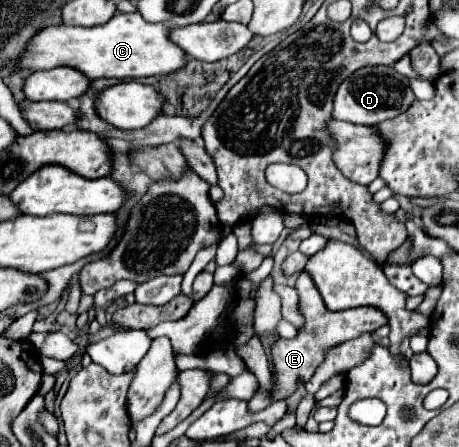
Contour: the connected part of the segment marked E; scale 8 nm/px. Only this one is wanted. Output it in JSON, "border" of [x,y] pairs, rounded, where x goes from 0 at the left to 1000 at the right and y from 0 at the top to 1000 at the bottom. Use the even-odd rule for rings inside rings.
{"border":[[[660,606],[643,633],[651,655],[651,700],[660,705],[664,723],[647,736],[647,754],[638,758],[603,758],[595,767],[595,857],[590,857],[590,897],[625,893],[647,875],[651,857],[669,857],[686,826],[704,812],[708,785],[782,754],[786,745],[813,745],[821,732],[843,727],[843,714],[804,714],[804,687],[782,691],[752,691],[752,696],[712,696],[686,633]]]}

